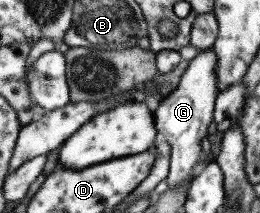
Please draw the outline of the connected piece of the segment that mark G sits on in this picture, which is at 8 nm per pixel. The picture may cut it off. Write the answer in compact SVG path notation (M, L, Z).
M213 48L199 50L197 56L189 61L187 70L181 76L175 91L169 93L159 104L152 106L155 128L171 144L170 169L167 177L168 188L191 180L200 171L199 160L203 153L201 140L207 136L209 126L214 120L214 104L221 91L217 82L217 56Z

